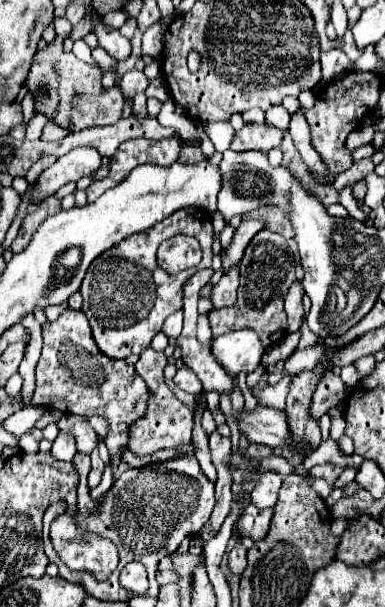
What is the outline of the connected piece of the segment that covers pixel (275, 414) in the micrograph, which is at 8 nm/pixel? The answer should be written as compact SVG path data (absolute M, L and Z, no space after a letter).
M257 406L251 414L239 416L239 428L249 442L267 444L271 448L289 442L289 426L285 426L285 410Z

